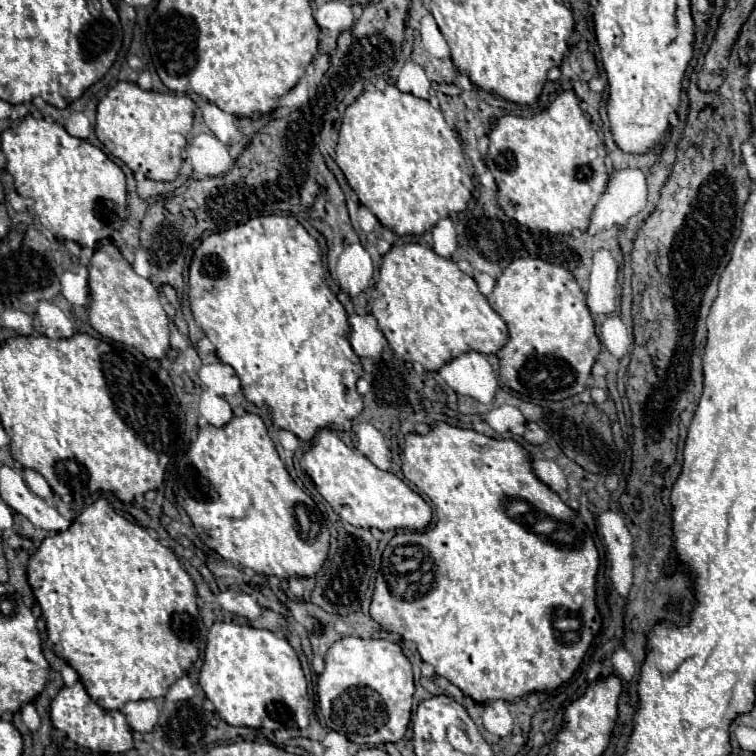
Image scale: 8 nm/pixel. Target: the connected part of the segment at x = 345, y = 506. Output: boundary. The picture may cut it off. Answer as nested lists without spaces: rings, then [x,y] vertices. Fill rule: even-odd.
[[[321,429],[315,435],[315,443],[301,459],[301,467],[309,473],[309,477],[315,481],[317,491],[323,495],[323,499],[333,507],[333,511],[347,523],[351,523],[353,527],[363,527],[363,529],[371,529],[377,527],[381,531],[389,531],[389,529],[411,529],[411,531],[423,531],[429,523],[431,523],[431,507],[421,499],[421,495],[417,495],[415,491],[411,491],[395,473],[389,471],[381,471],[377,469],[365,455],[361,455],[355,447],[347,447],[331,429]]]

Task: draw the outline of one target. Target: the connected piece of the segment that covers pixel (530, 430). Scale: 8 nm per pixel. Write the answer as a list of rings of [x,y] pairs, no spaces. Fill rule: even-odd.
[[[527,423],[527,425],[525,425],[525,435],[523,435],[523,439],[525,439],[527,443],[531,443],[531,445],[541,445],[541,443],[545,443],[547,435],[545,435],[545,431],[543,431],[537,423]]]

